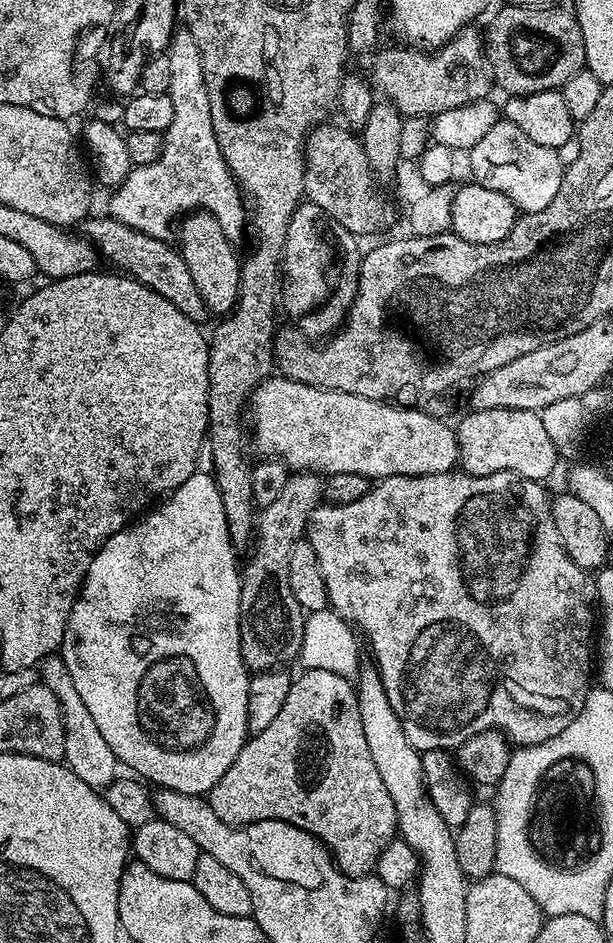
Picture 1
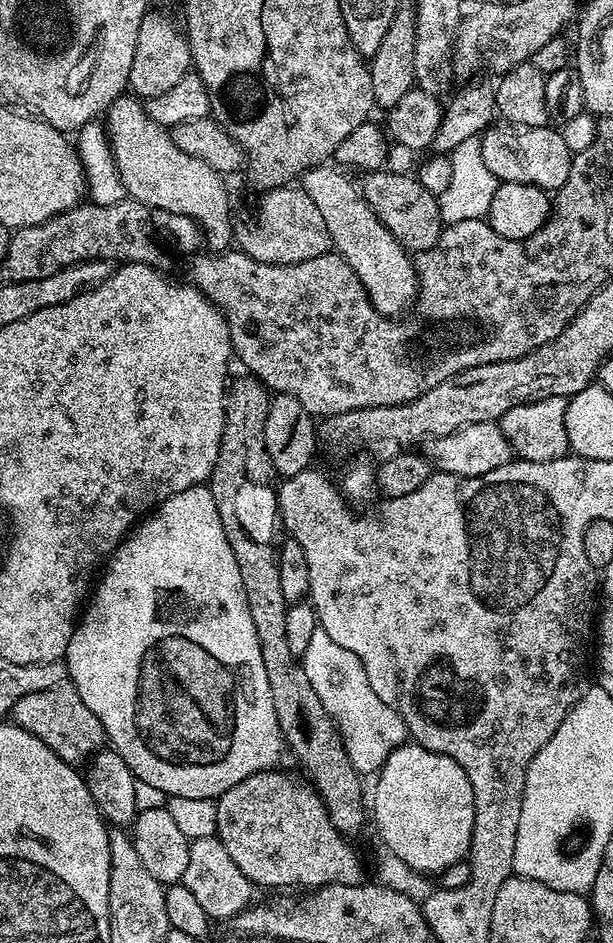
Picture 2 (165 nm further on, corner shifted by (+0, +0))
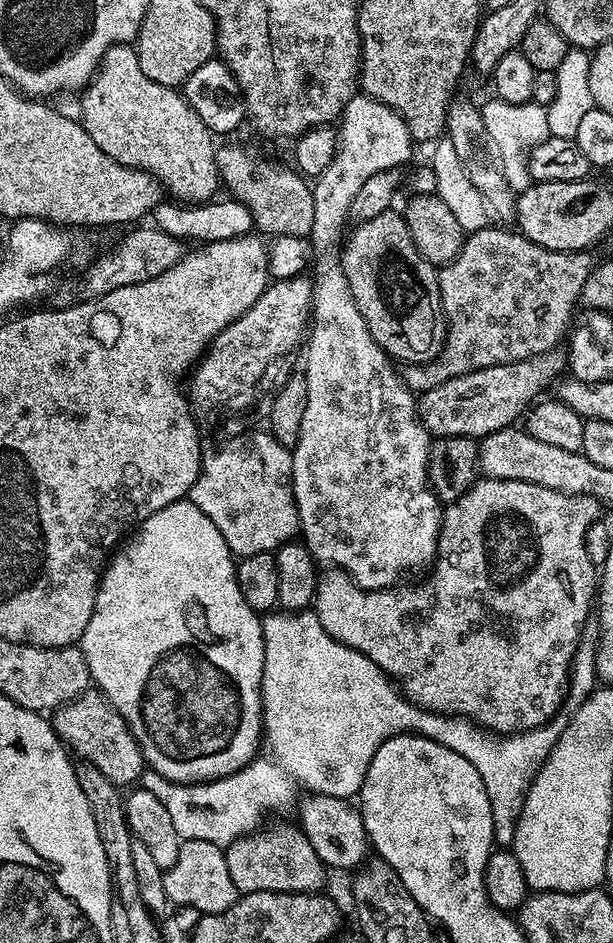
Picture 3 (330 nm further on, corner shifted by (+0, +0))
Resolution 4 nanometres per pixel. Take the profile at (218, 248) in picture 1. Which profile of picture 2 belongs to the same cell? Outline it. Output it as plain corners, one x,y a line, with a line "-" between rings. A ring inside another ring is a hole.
125,94
119,96
114,103
108,107
106,113
106,127
109,142
112,144
114,162
117,164
119,178
127,192
127,195
138,202
142,202
147,208
166,210
172,214
192,217
200,225
205,243
209,244
211,251
225,251
234,238
234,219
230,216
230,196
223,182
225,180
221,173
201,159
192,160
160,160
164,152
176,152
180,156
180,150
174,142
171,131
163,128
150,114
146,114
143,103
135,95

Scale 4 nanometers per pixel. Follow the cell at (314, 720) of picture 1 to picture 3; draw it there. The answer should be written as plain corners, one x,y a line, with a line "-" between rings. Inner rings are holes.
295,823
272,824
249,832
224,849
226,867
234,878
237,893
250,892
315,892
324,884
326,866
314,854
310,842

